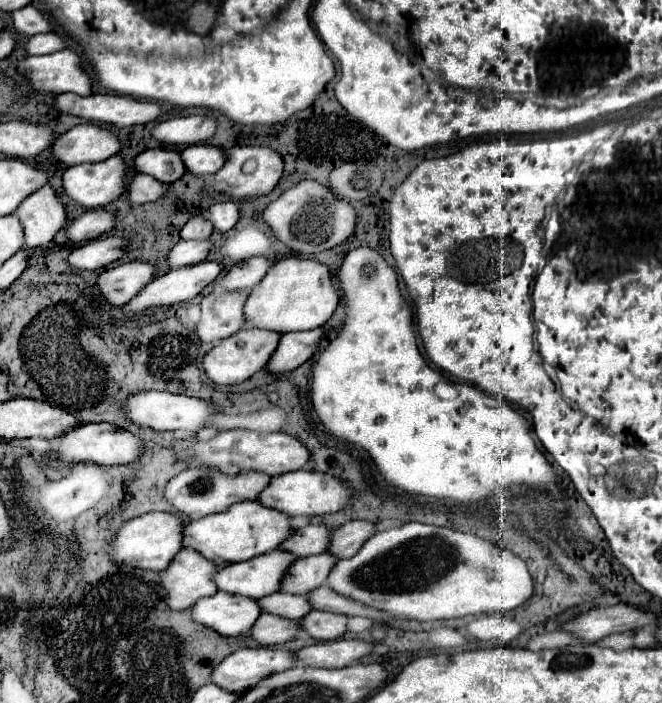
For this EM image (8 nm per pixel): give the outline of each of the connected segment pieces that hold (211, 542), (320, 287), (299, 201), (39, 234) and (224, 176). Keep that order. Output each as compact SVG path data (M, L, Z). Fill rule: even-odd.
M239 502L231 506L225 512L205 516L201 520L189 522L183 530L185 546L199 550L205 558L211 558L219 566L243 562L273 550L279 550L281 544L291 536L293 526L289 522L289 516L283 512L277 512L275 508L267 508L261 502Z
M299 256L281 258L271 272L249 292L245 302L245 316L253 328L265 328L275 332L313 330L323 326L339 306L339 292L335 290L329 268L317 260Z
M309 178L285 190L275 202L271 202L265 208L263 218L273 228L277 240L301 254L317 254L343 244L357 224L357 212L349 202L331 194L329 186Z
M51 186L33 192L15 212L25 230L25 246L37 248L53 240L67 224L67 208Z
M233 146L227 150L225 166L209 178L205 192L211 196L221 192L221 194L229 194L235 198L257 198L261 194L269 194L277 186L281 174L283 174L283 158L273 148L269 148L269 146ZM251 158L257 162L257 168L249 174L243 174L241 166Z

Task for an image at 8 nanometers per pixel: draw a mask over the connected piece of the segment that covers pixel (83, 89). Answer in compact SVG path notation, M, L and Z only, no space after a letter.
M69 48L47 54L47 56L29 56L19 62L19 72L23 72L29 82L33 84L33 90L45 90L45 92L75 92L79 96L91 96L93 94L93 80L85 72L81 56Z

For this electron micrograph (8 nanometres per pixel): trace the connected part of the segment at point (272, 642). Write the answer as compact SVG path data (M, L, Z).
M261 614L255 626L251 628L253 640L257 640L261 646L277 646L285 644L293 638L297 638L301 632L301 626L297 620L281 618L275 614Z

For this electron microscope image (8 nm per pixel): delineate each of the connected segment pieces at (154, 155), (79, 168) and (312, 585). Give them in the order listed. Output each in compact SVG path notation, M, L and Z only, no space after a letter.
M163 148L145 150L143 154L135 158L135 168L137 172L151 174L153 178L167 182L167 184L179 180L187 172L181 154L175 150L167 150L167 148L165 150Z
M111 156L105 162L97 164L77 164L65 170L63 174L63 188L65 194L85 208L99 208L119 200L127 192L127 164L121 156Z
M323 552L317 556L301 558L287 570L283 578L283 592L291 594L309 594L311 590L323 586L327 582L327 576L331 574L333 566L339 562L339 558L333 552Z

